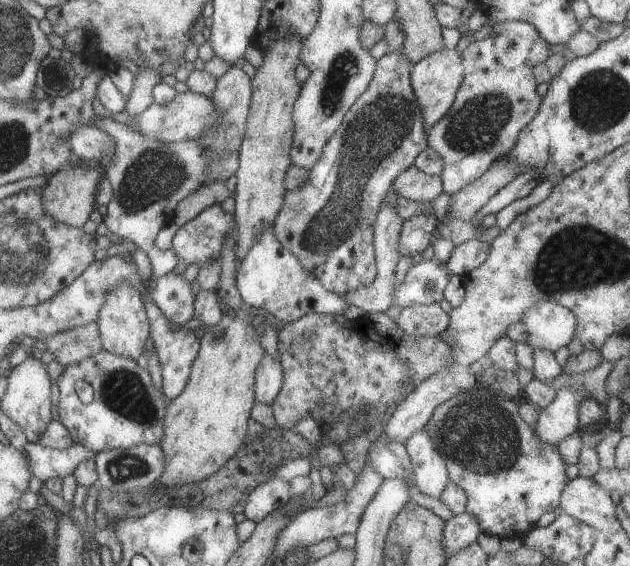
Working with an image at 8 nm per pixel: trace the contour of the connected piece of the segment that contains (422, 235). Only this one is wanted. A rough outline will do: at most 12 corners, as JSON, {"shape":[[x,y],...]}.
{"shape":[[427,215],[403,219],[398,257],[429,254],[436,223]]}

